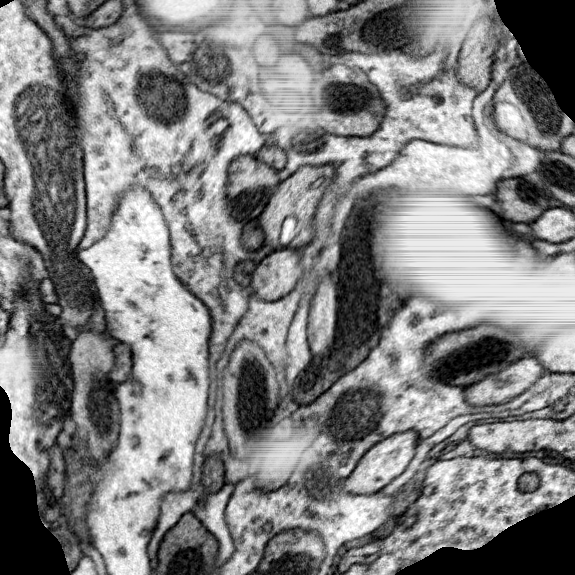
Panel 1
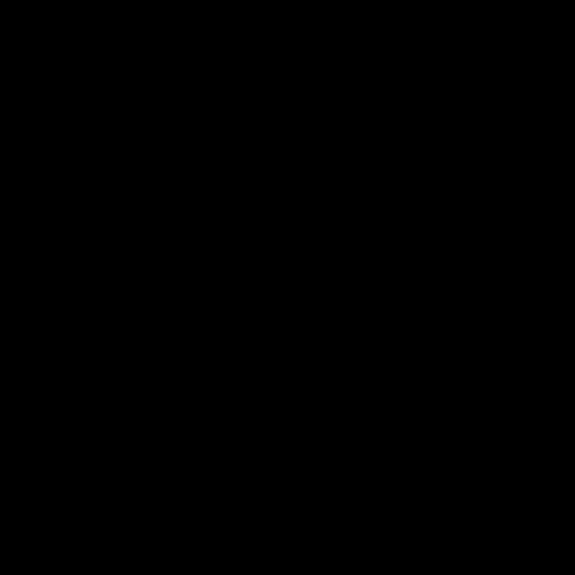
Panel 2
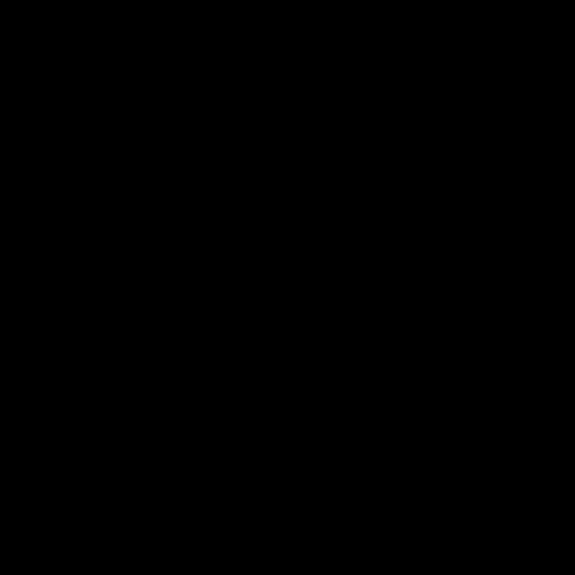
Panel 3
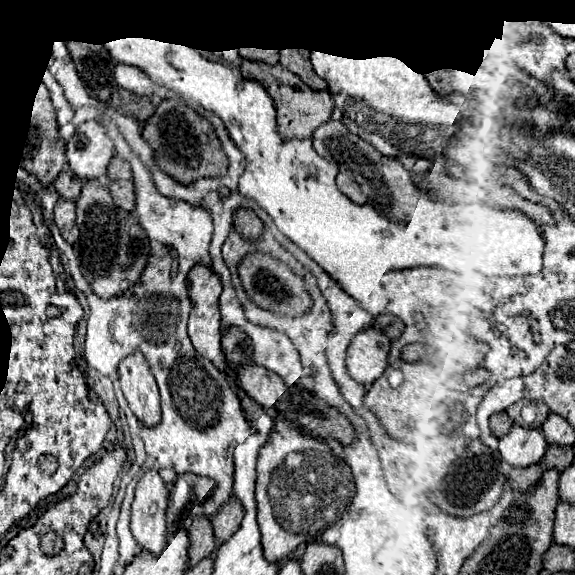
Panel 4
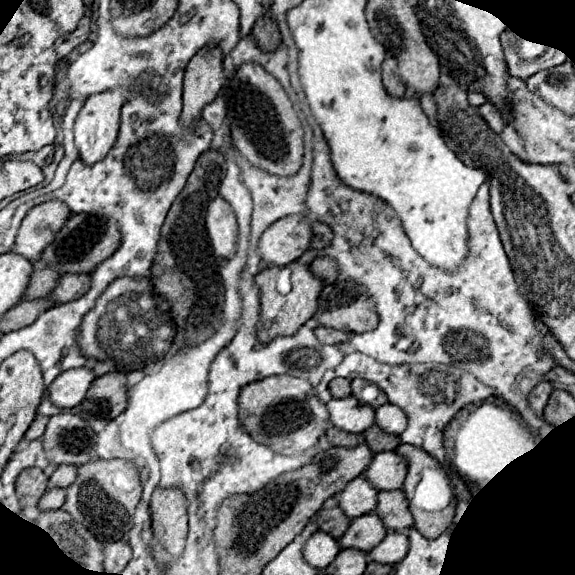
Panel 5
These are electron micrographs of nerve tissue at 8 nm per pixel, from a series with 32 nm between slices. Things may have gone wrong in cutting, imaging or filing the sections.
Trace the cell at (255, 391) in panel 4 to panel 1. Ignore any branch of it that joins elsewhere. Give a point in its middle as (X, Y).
(320, 323)

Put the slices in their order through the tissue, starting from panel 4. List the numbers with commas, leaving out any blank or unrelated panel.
4, 1, 5

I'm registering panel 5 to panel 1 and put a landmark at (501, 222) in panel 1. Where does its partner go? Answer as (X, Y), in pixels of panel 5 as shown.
(116, 366)

